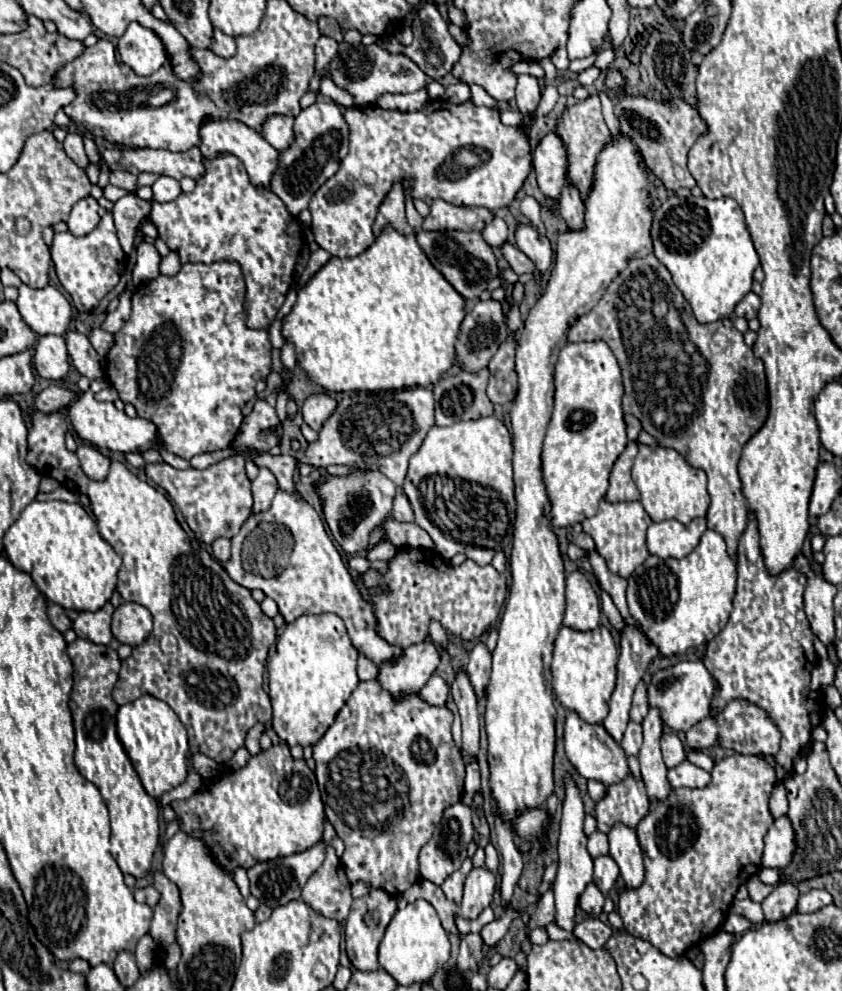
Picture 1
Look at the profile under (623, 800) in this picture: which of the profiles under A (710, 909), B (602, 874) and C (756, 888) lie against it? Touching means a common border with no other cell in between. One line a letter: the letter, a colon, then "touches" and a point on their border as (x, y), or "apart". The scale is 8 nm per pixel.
A: touches (644, 816)
B: apart
C: apart

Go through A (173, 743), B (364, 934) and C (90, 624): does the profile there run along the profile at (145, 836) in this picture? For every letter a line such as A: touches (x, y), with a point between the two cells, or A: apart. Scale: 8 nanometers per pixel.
A: touches (130, 759)
B: apart
C: touches (92, 642)

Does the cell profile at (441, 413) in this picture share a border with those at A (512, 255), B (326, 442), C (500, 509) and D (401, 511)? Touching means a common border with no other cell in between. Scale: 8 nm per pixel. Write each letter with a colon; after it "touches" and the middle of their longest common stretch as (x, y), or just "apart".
A: apart
B: touches (433, 405)
C: touches (464, 420)
D: apart

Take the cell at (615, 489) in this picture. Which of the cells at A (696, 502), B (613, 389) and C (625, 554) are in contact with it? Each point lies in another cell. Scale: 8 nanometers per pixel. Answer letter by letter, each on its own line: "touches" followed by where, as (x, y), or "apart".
A: touches (631, 473)
B: touches (612, 468)
C: touches (620, 501)

